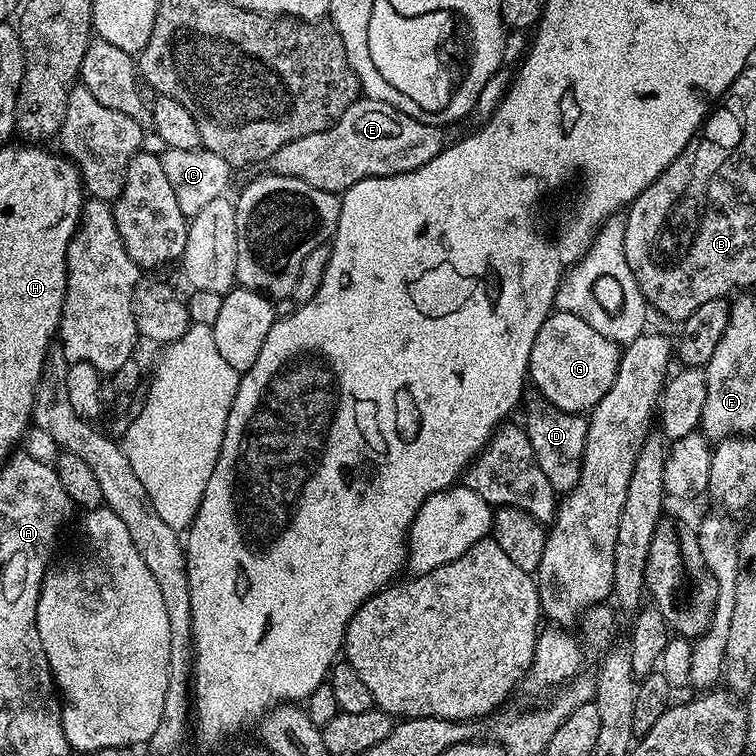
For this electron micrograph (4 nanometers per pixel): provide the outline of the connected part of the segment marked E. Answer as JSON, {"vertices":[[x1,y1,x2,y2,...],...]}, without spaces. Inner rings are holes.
{"vertices":[[357,98,352,105,333,122,325,132,306,134,306,138,298,138,294,142,286,142,282,150,276,150,266,161,266,168,273,176,289,176,306,182,306,186,314,186,318,190,343,194,350,186,362,182,366,178,406,174,418,170,430,158,434,158,447,148,450,143,449,129,442,124,427,124,418,118,410,118,410,114,402,114,390,102]]}

